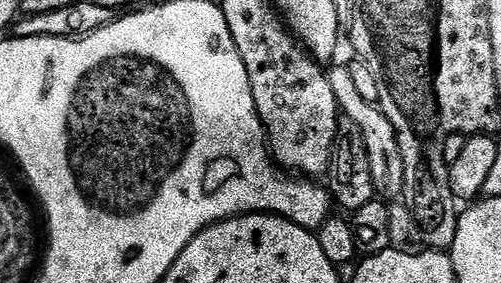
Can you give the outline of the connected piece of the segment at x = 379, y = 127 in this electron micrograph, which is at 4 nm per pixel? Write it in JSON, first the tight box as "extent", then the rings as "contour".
{"extent":[327,65,403,201],"contour":[[[333,65],[328,68],[327,74],[331,81],[331,93],[335,93],[340,114],[344,118],[355,121],[359,133],[363,133],[363,142],[367,144],[367,161],[371,161],[371,181],[374,192],[382,200],[397,201],[403,196],[403,153],[399,153],[399,141],[395,137],[395,125],[387,121],[387,117],[381,112],[377,103],[363,101],[359,94],[359,88],[351,77],[349,67],[337,67]]]}

